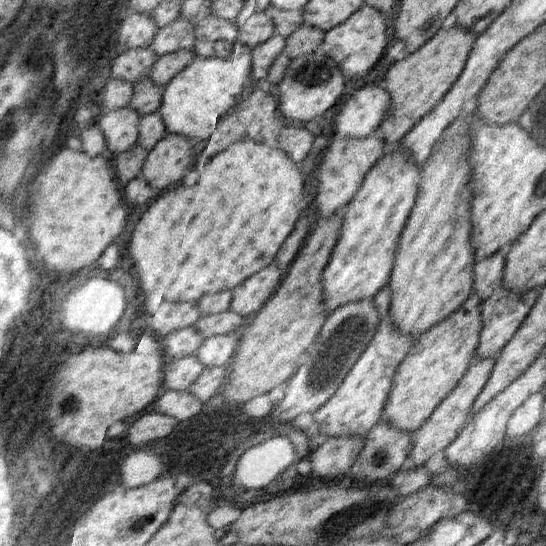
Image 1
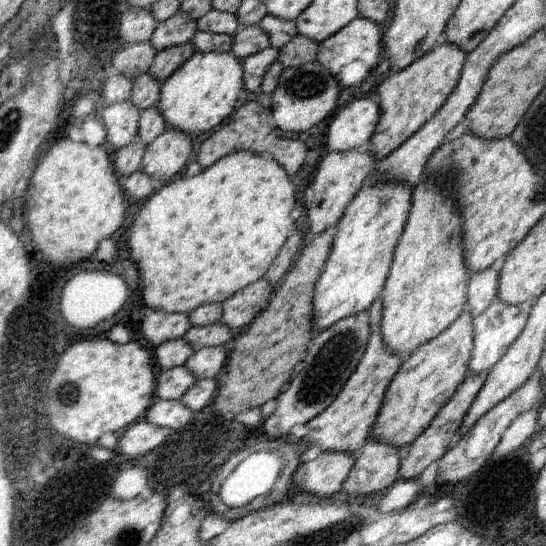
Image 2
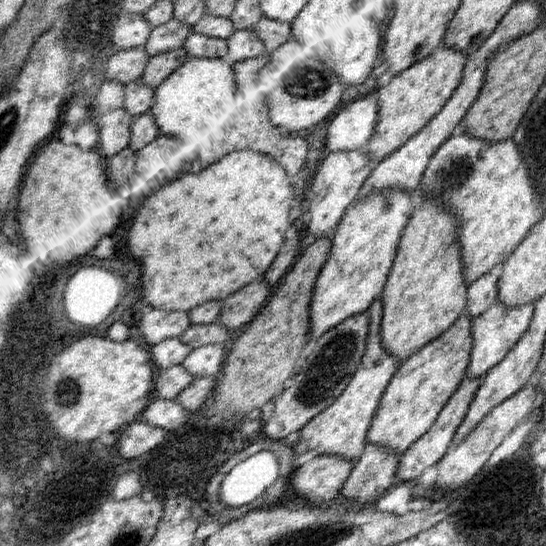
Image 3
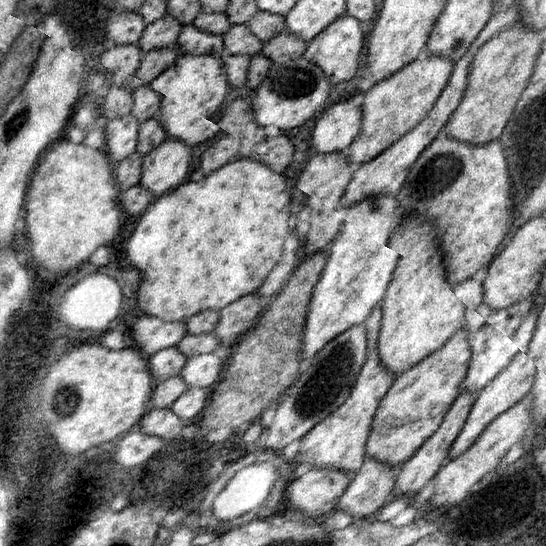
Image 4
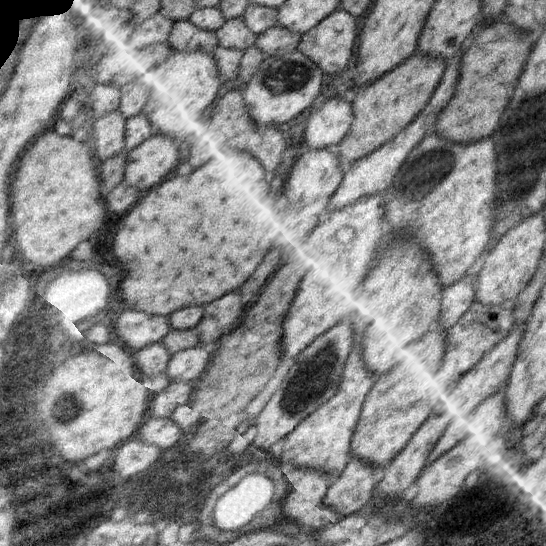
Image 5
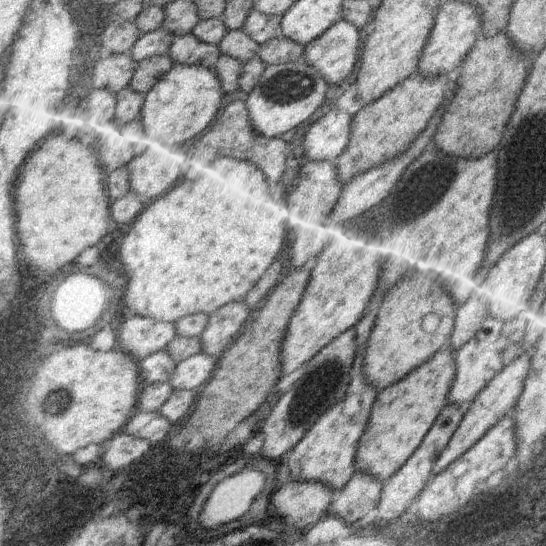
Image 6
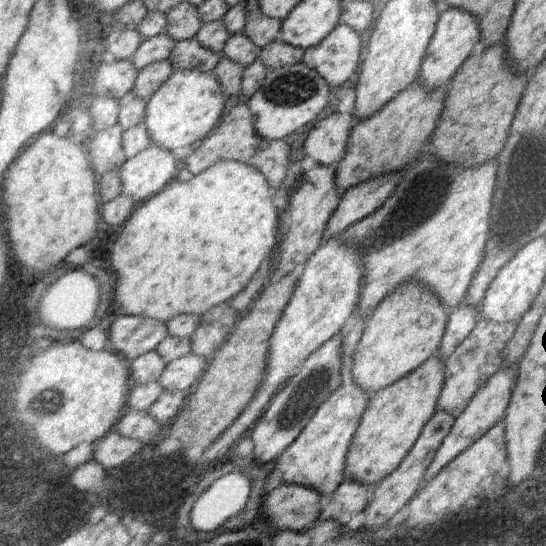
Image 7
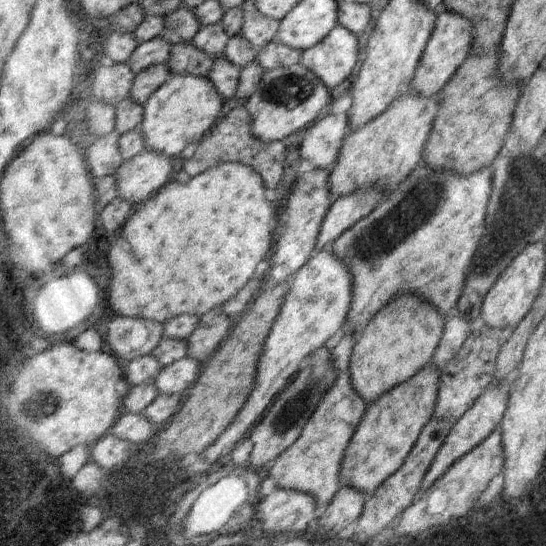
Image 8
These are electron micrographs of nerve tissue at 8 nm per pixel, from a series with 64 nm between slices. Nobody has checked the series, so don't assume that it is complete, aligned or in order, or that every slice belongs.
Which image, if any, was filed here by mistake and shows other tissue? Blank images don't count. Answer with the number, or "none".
none

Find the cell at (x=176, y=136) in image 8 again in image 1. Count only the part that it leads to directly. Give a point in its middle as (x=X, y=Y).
(x=200, y=103)

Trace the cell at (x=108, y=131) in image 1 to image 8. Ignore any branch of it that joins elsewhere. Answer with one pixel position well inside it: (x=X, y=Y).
(x=104, y=159)

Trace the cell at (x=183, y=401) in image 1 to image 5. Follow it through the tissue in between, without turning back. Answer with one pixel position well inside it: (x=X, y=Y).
(x=162, y=433)

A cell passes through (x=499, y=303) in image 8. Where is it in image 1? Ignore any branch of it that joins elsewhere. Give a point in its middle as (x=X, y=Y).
(x=534, y=258)

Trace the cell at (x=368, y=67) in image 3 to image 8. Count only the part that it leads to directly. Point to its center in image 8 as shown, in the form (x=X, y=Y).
(x=331, y=60)

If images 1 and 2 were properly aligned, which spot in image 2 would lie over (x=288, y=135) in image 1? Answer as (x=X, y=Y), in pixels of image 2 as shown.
(x=285, y=144)

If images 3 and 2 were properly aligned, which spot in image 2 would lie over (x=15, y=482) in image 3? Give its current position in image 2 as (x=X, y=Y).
(x=11, y=484)

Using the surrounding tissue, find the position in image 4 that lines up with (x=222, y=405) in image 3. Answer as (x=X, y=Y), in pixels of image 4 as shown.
(x=225, y=411)

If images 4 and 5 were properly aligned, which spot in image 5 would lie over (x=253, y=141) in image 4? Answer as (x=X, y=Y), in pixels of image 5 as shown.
(x=249, y=134)

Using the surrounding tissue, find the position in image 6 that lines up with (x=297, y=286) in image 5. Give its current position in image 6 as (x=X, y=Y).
(x=306, y=291)

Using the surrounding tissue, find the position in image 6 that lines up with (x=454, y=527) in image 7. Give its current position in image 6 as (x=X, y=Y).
(x=459, y=529)

